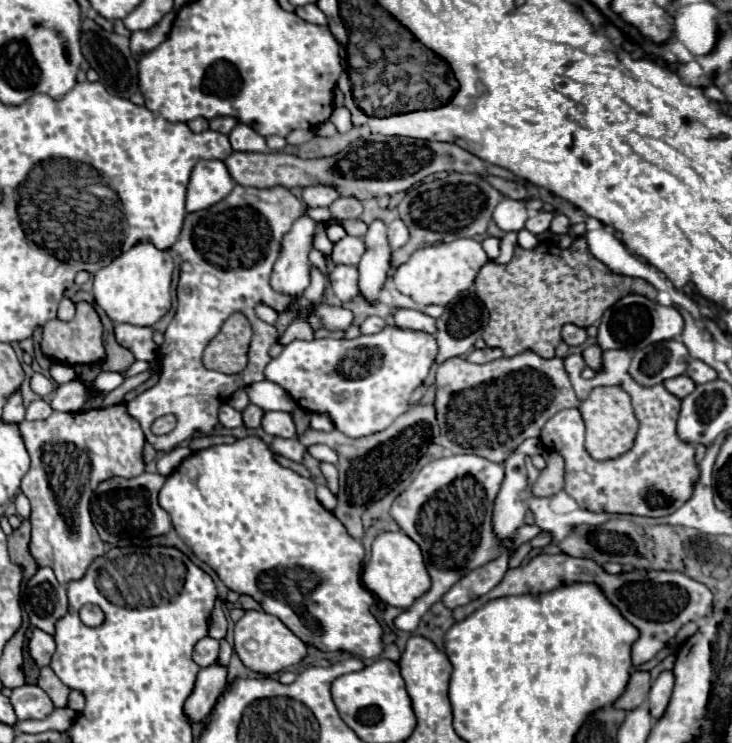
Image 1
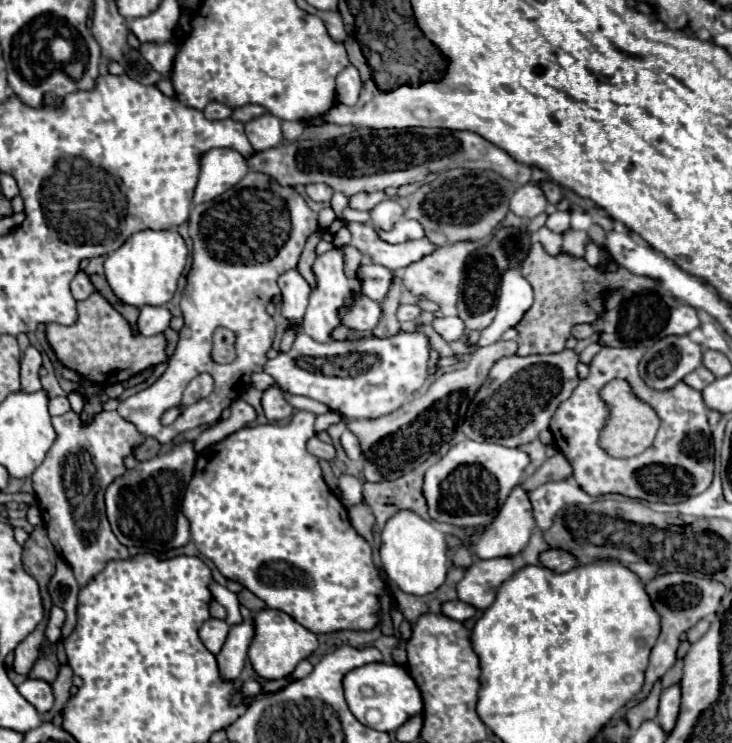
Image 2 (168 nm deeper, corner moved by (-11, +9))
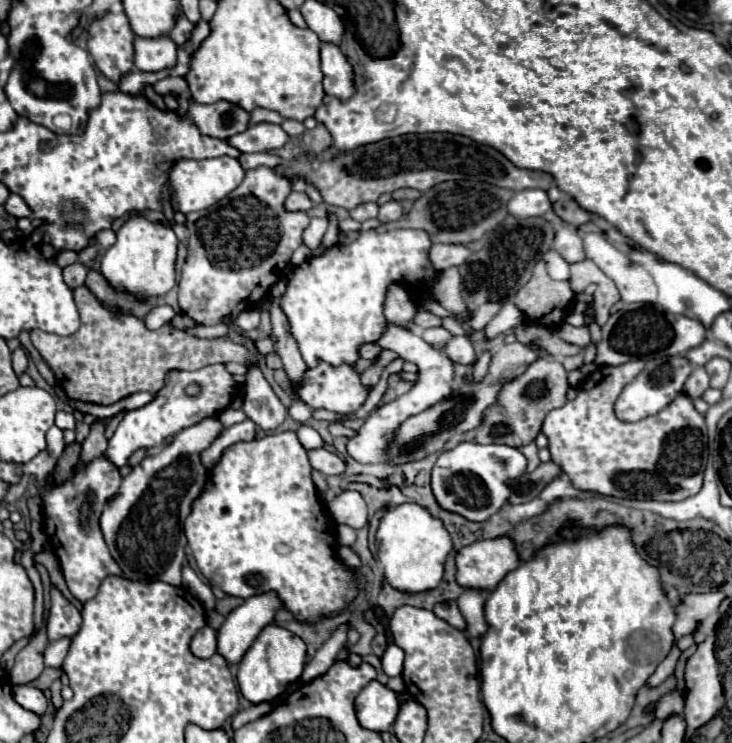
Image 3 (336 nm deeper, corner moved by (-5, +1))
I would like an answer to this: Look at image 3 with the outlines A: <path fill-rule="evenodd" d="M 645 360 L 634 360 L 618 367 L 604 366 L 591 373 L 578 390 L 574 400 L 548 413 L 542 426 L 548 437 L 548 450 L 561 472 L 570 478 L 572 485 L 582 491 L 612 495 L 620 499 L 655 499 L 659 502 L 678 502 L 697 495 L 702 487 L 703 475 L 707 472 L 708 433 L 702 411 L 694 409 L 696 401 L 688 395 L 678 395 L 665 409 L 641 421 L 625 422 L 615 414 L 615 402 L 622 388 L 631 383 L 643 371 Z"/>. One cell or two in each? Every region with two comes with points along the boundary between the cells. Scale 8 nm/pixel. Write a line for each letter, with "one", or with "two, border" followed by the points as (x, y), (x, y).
A: one

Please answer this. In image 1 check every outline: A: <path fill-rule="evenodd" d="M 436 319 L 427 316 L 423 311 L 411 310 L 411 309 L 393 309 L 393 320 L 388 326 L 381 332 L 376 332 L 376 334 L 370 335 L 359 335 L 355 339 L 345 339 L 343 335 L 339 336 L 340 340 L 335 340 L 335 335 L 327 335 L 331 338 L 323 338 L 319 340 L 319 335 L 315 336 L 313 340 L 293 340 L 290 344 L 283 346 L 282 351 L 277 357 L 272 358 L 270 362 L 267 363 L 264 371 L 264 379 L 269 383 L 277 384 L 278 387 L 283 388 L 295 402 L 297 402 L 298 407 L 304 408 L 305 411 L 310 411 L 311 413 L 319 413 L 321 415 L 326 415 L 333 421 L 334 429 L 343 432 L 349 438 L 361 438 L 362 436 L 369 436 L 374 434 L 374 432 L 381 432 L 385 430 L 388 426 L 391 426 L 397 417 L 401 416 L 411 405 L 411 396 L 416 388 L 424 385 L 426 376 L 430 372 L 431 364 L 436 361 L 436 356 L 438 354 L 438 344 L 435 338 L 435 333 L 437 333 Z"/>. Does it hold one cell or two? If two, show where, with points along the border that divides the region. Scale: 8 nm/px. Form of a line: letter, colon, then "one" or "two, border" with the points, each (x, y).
A: two, border (391, 323), (398, 327), (425, 331), (433, 335)

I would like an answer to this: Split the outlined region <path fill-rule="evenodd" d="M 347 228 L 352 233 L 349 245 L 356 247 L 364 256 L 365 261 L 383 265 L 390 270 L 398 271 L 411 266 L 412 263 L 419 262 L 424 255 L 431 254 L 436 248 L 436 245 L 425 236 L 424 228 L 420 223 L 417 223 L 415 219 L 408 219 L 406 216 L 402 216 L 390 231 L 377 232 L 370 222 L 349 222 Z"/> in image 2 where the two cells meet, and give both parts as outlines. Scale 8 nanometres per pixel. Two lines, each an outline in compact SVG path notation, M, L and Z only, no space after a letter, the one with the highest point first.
M402 216L390 231L380 231L379 236L384 239L384 242L395 244L422 239L425 236L425 231L415 219L408 219L406 216Z
M349 222L347 228L352 233L349 245L356 247L365 261L383 265L390 270L398 271L411 266L412 263L419 262L424 255L431 254L436 248L426 236L404 243L384 242L370 222Z

